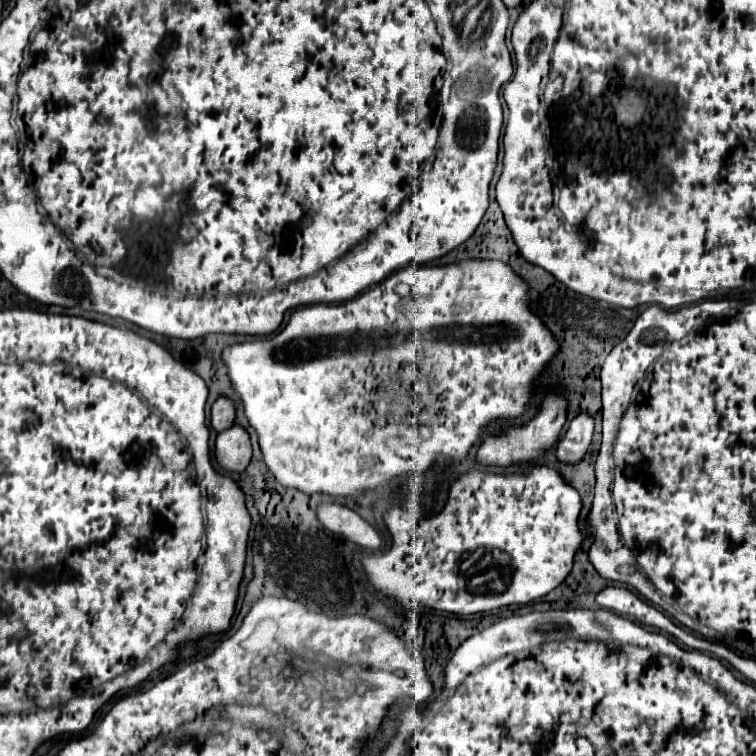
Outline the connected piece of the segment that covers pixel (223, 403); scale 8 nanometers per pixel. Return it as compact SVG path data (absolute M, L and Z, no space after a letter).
M219 396L211 406L211 426L217 432L231 428L235 422L235 406L233 400L227 396Z

